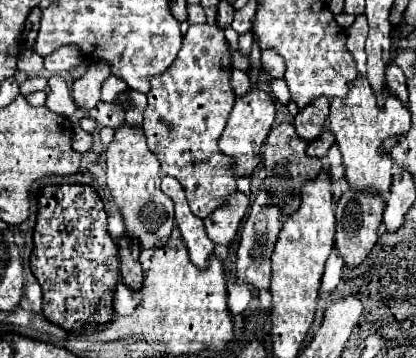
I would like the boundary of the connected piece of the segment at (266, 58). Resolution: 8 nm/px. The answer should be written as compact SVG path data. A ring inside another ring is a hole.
M265 50L261 54L261 62L263 62L263 70L269 74L271 80L283 78L285 64L283 64L283 58L279 54L275 54L275 50Z

